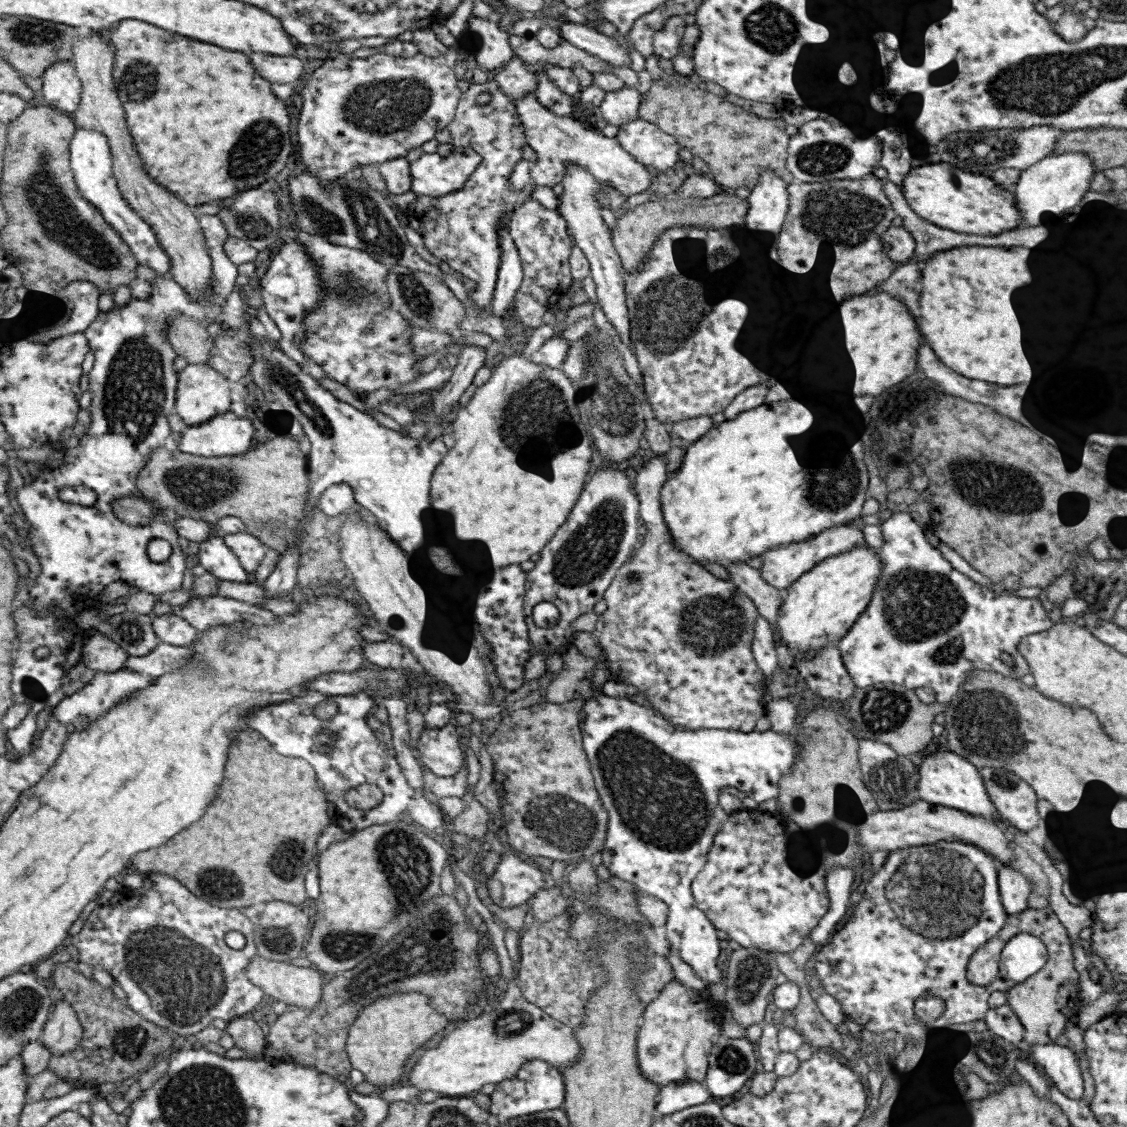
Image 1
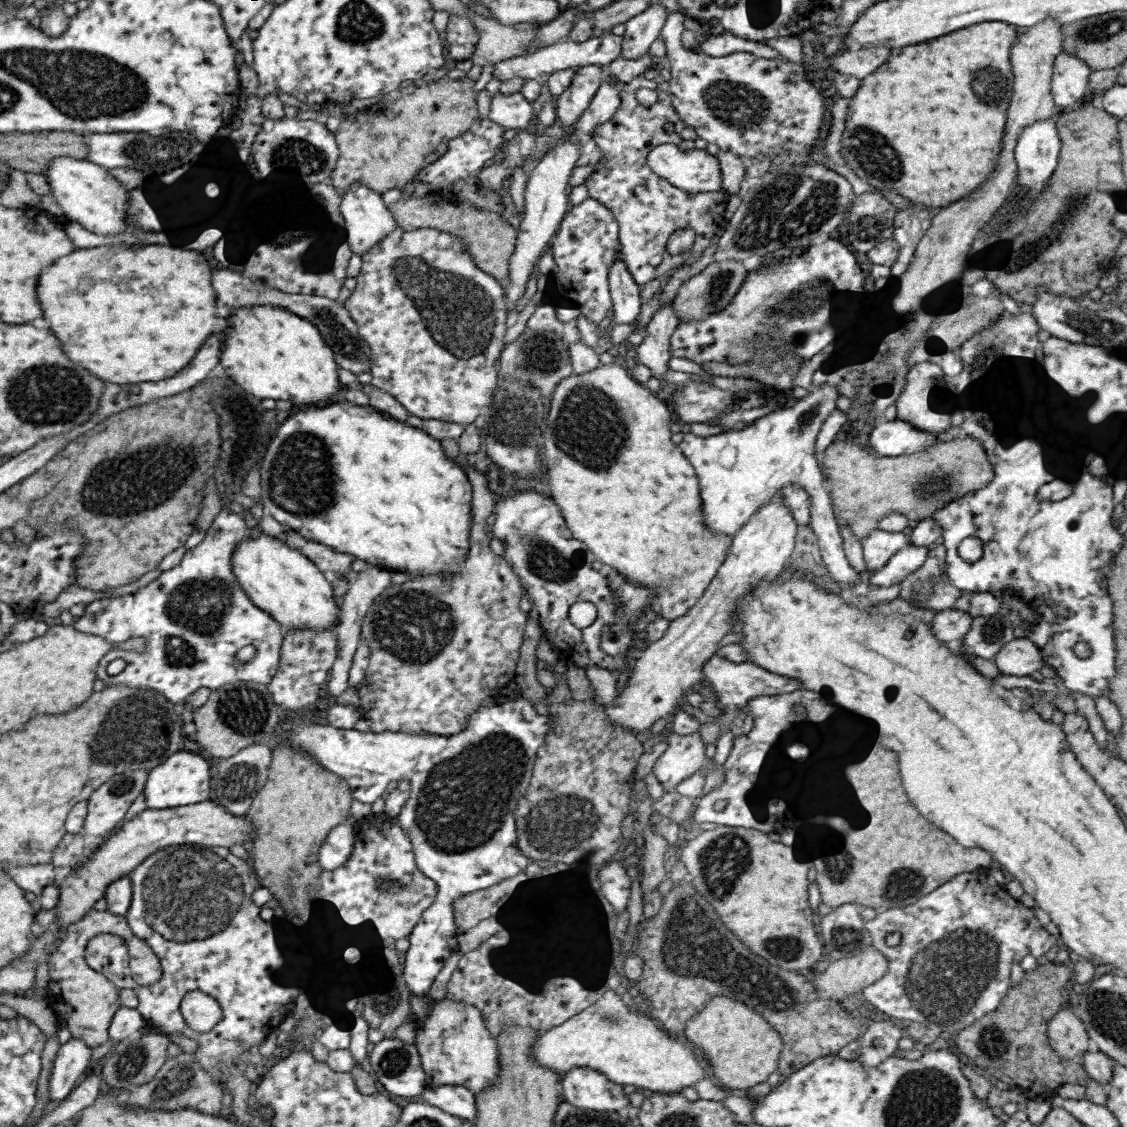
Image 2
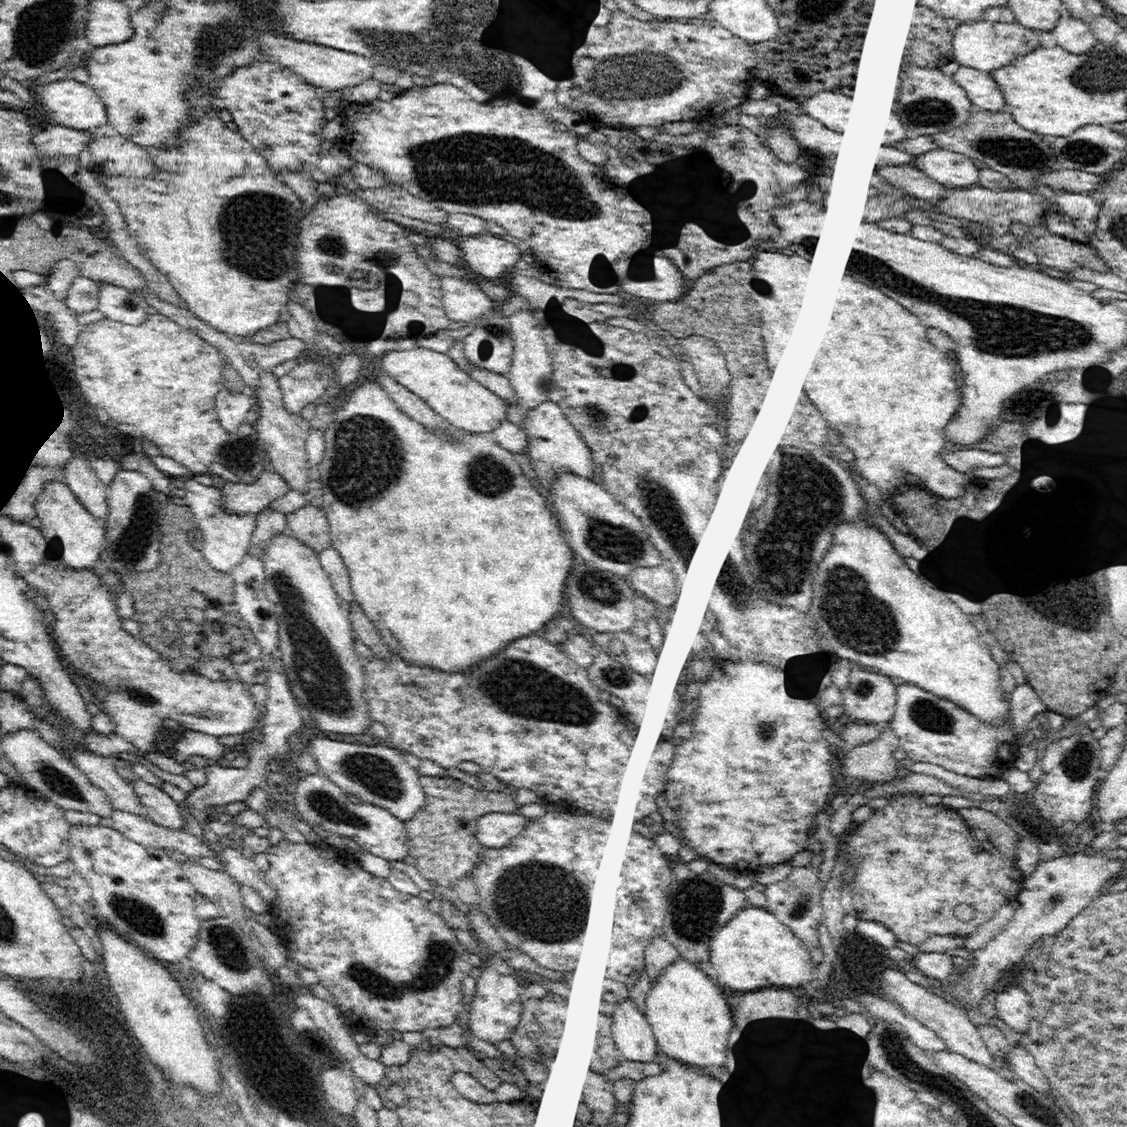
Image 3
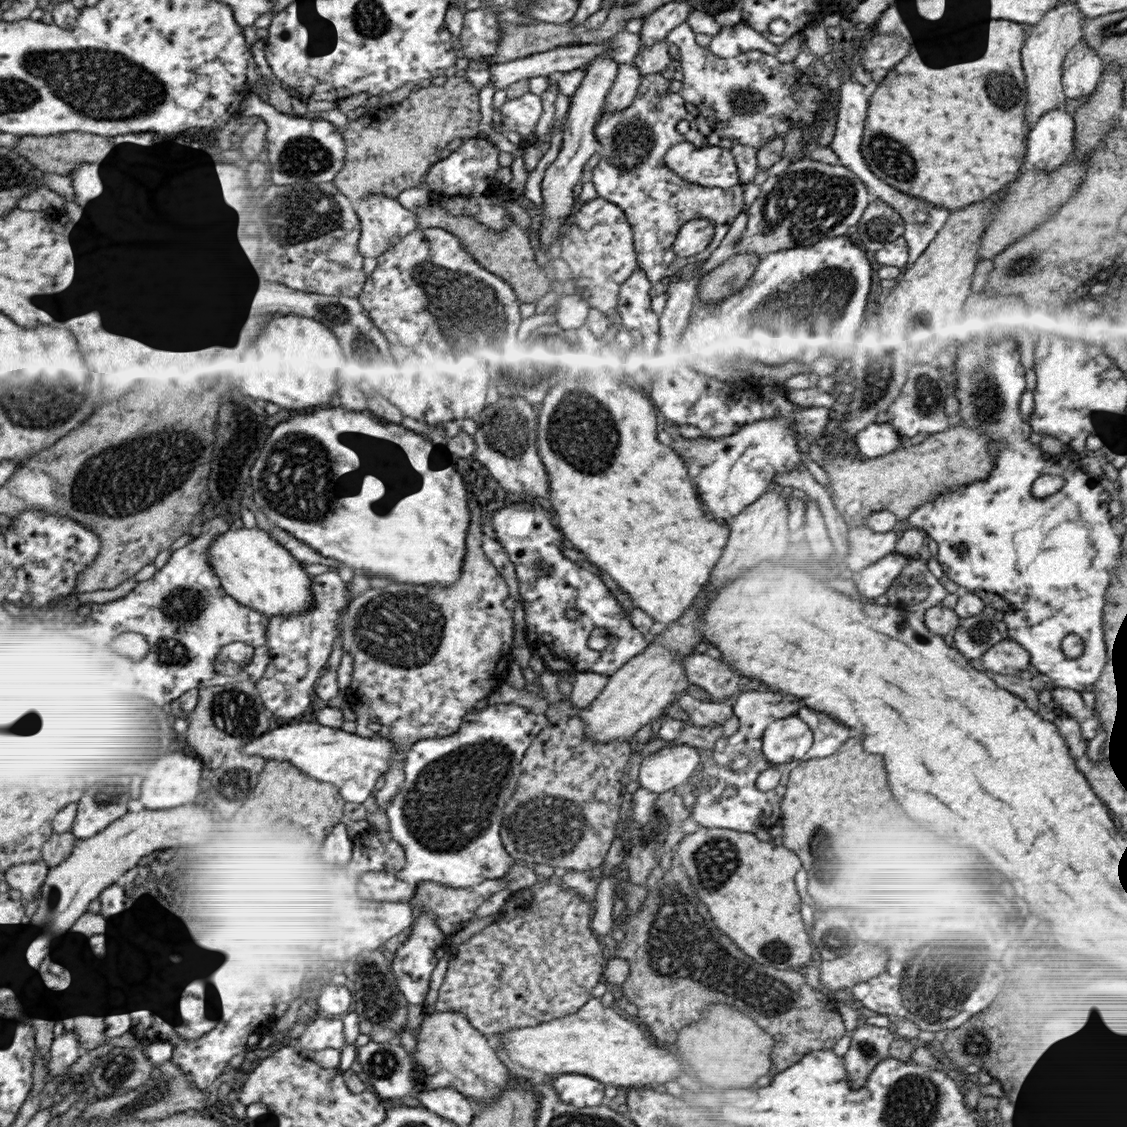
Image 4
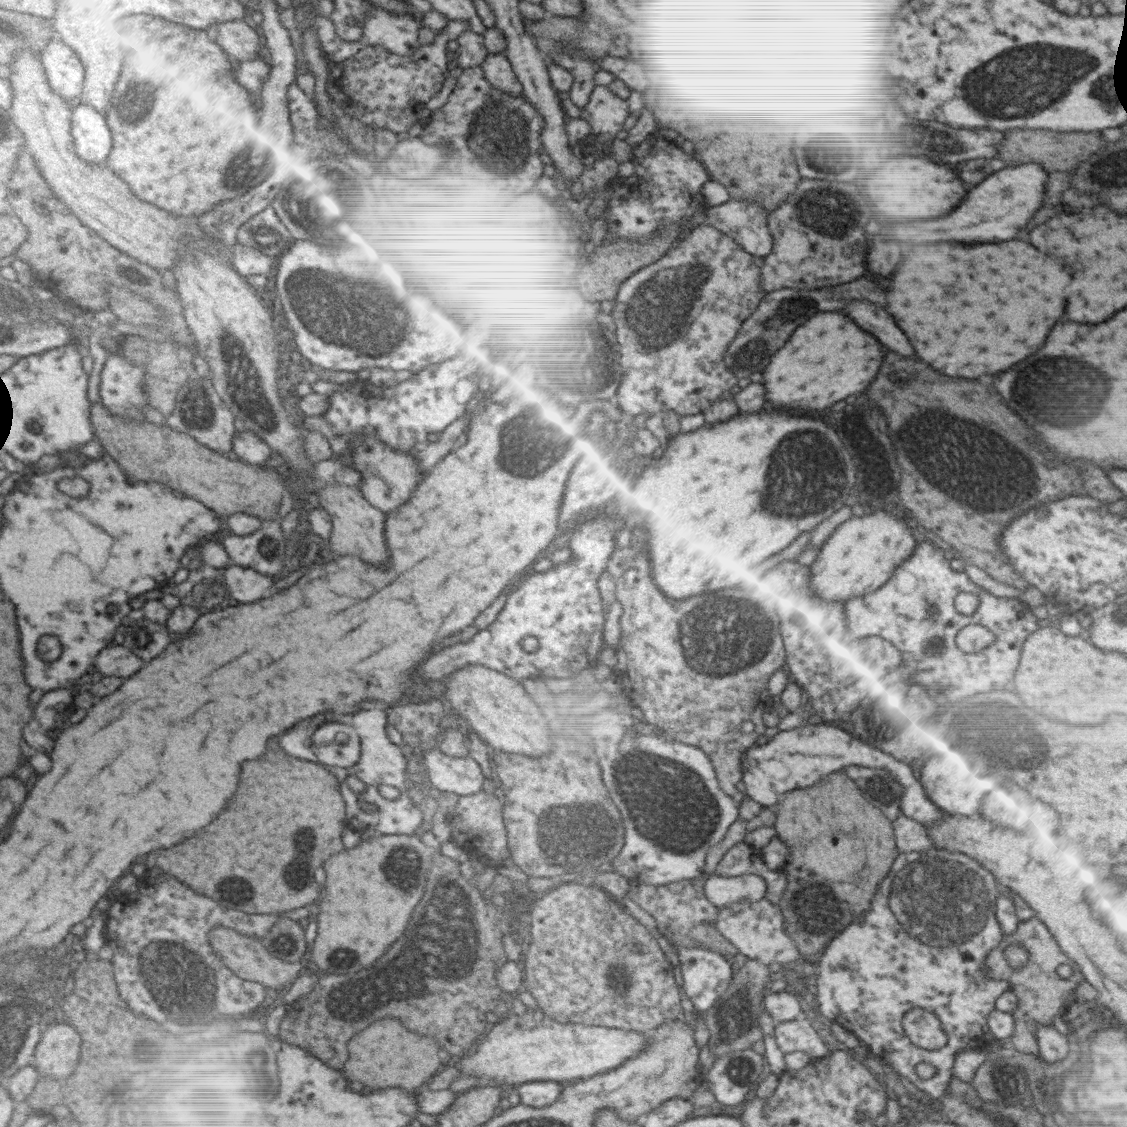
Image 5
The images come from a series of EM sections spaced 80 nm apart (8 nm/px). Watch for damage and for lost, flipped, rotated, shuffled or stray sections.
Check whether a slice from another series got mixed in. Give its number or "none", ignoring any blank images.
3

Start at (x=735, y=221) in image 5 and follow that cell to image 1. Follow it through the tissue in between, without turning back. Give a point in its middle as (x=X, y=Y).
(x=767, y=206)

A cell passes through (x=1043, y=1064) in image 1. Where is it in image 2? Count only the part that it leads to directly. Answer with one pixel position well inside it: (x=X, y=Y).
(x=73, y=1058)

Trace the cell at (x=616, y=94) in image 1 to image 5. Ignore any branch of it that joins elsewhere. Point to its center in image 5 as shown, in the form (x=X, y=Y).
(x=606, y=114)

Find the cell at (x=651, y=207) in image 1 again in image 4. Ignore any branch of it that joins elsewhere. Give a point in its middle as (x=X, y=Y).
(x=509, y=254)

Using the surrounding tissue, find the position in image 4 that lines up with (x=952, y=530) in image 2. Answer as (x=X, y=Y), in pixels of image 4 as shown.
(x=941, y=531)

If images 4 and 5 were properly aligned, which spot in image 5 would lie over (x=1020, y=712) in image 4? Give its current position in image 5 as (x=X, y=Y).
(x=101, y=716)

